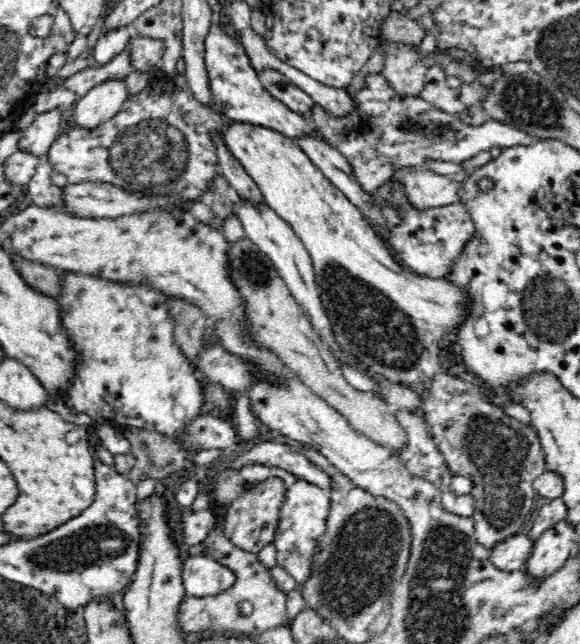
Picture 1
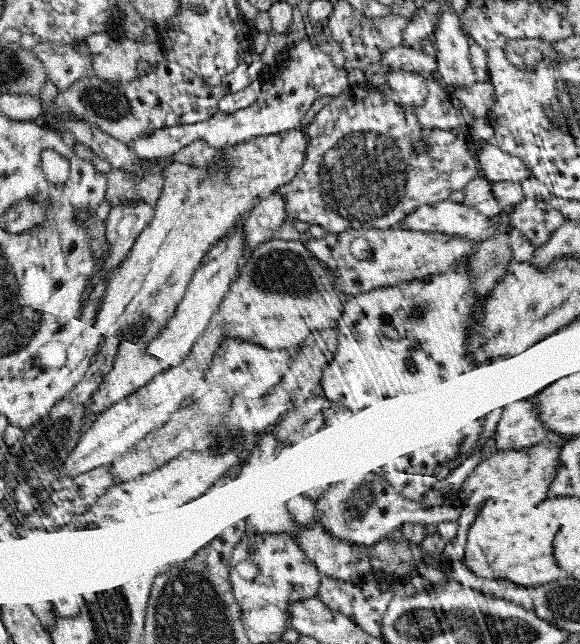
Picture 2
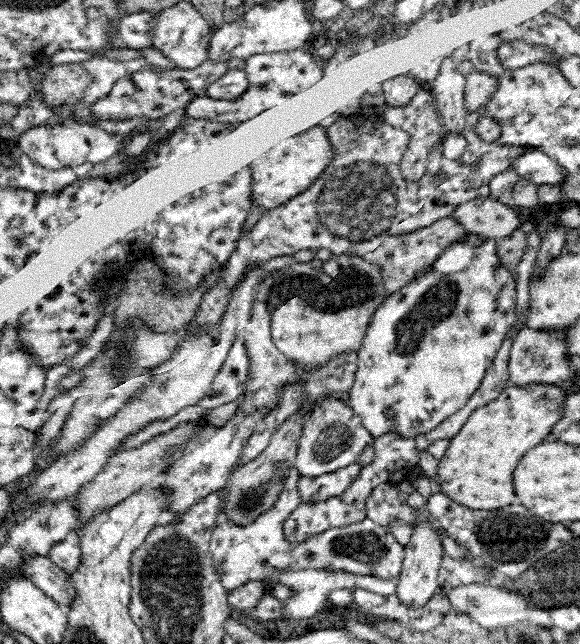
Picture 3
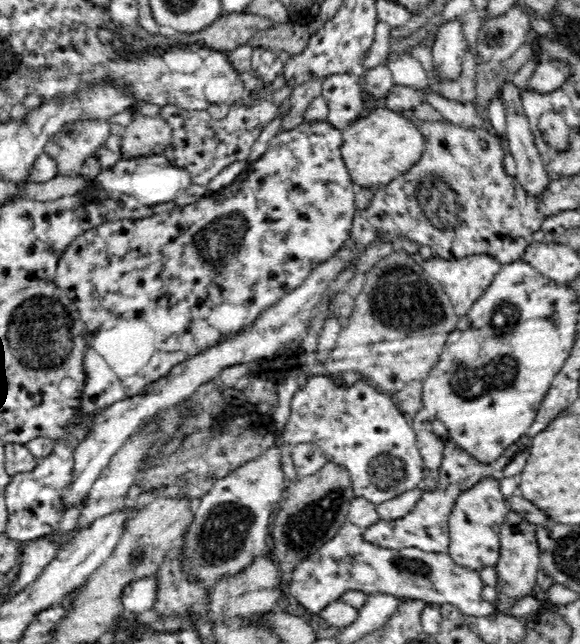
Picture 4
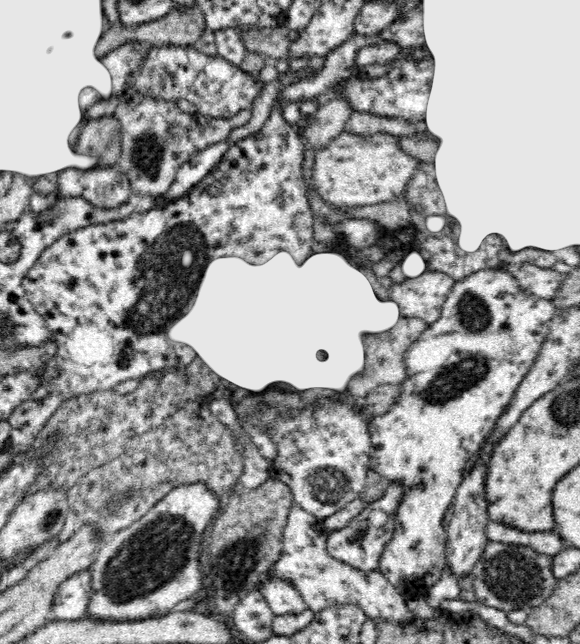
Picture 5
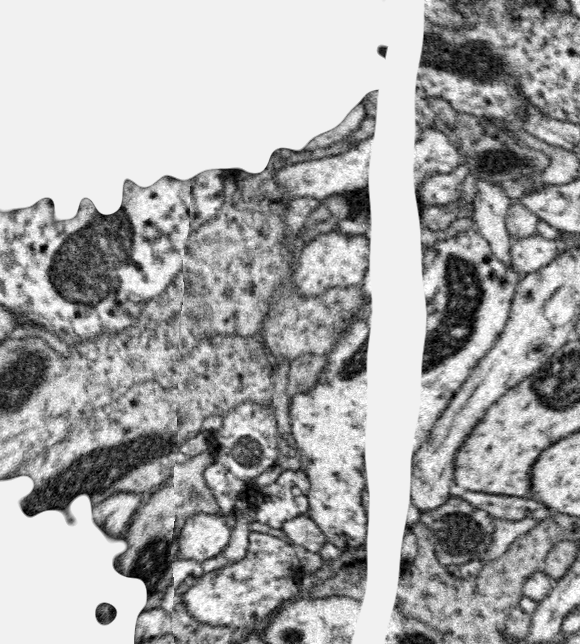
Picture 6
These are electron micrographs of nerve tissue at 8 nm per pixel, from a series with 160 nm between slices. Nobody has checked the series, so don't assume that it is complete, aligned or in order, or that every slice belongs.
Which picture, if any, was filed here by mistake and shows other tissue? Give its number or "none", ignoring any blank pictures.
none

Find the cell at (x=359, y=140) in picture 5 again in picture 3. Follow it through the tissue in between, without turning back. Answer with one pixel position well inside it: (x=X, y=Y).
(x=284, y=169)

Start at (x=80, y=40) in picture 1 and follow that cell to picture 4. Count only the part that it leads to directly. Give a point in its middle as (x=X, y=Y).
(x=531, y=171)

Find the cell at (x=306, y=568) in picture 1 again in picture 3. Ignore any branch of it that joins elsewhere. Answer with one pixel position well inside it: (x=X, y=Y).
(x=257, y=552)

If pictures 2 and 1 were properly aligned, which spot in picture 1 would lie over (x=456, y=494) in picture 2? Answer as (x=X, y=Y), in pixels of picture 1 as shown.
(x=97, y=431)

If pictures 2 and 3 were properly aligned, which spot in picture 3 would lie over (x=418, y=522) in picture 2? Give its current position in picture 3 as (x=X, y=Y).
(x=382, y=447)

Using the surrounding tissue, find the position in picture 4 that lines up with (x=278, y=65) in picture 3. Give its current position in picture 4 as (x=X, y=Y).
(x=345, y=84)

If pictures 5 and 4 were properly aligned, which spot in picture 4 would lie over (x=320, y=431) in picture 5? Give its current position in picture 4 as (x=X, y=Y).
(x=373, y=429)

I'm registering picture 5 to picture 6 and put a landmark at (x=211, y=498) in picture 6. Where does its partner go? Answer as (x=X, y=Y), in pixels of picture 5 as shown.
(x=283, y=548)

